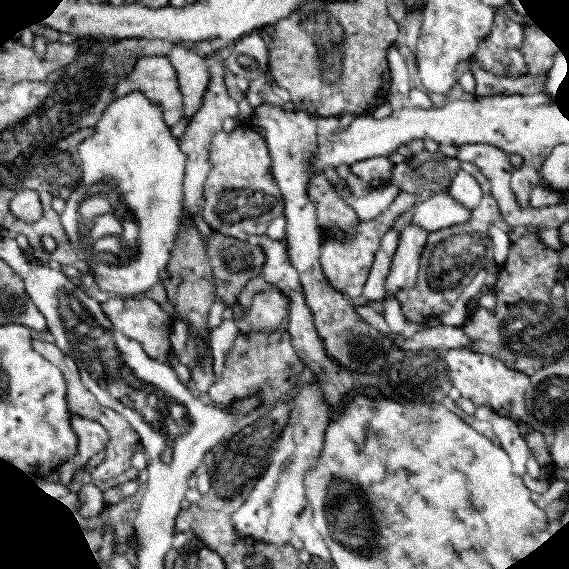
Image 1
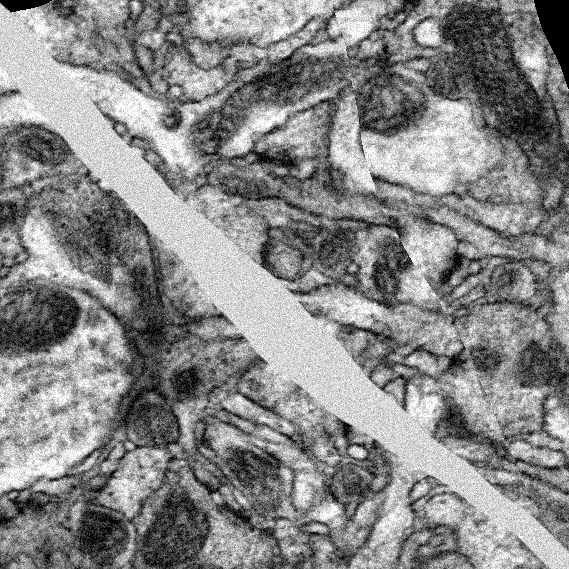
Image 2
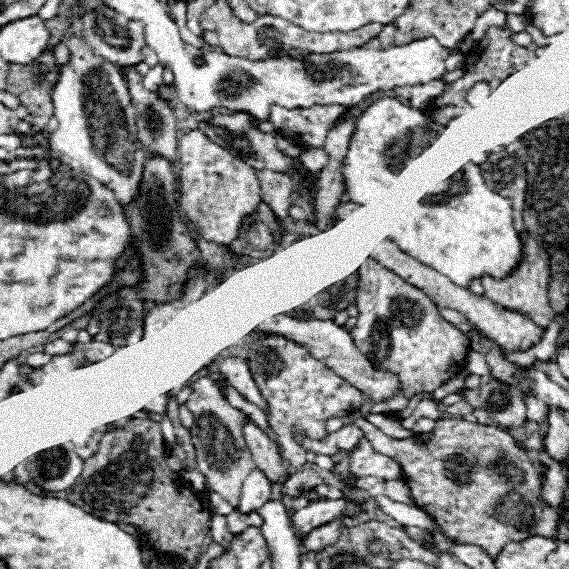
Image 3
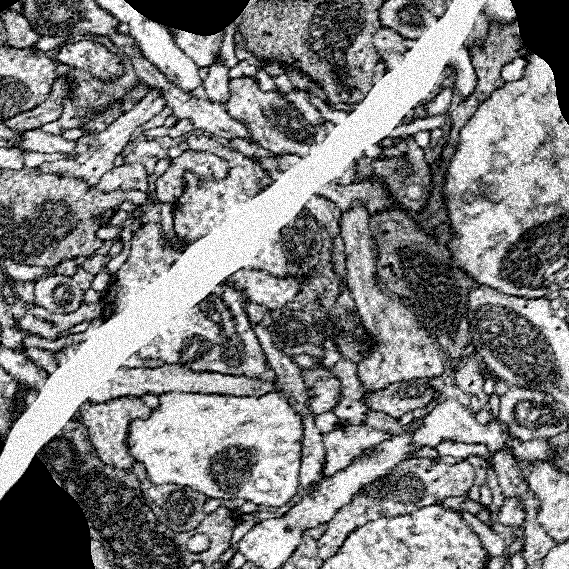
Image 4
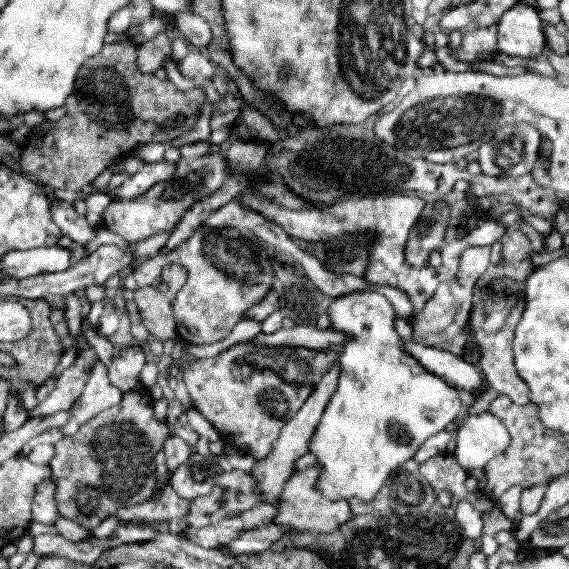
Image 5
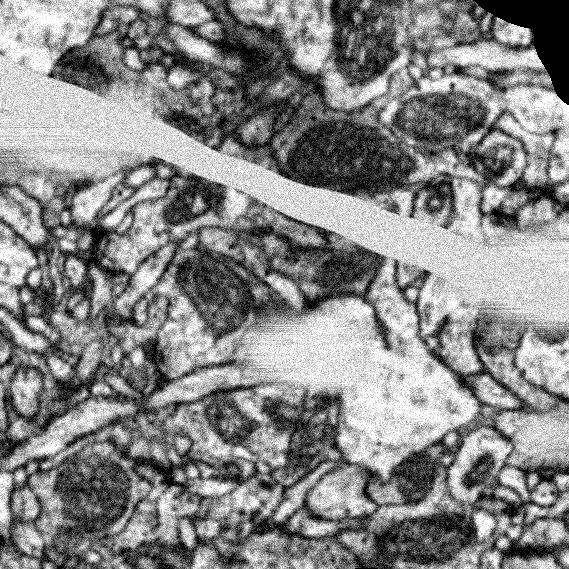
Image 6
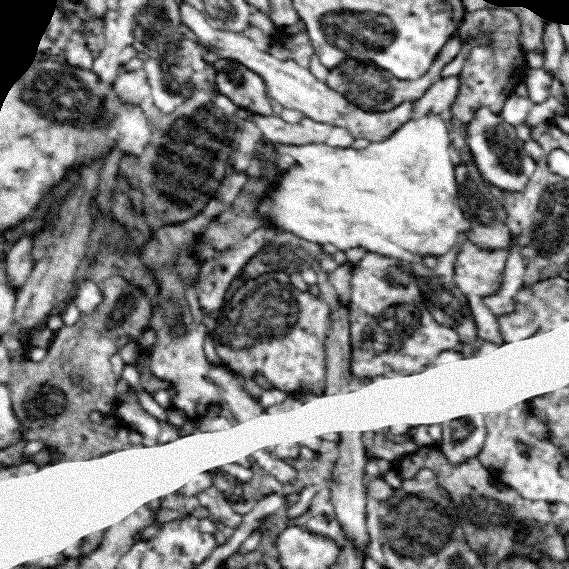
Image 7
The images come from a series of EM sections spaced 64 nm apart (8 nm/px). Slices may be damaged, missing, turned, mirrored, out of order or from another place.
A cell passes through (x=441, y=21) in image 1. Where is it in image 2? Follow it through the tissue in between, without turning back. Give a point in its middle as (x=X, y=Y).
(x=497, y=542)

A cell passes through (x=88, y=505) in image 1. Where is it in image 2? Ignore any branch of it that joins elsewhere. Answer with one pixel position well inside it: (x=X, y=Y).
(x=155, y=39)

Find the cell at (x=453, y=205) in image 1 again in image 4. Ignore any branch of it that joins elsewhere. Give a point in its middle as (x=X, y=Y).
(x=216, y=86)

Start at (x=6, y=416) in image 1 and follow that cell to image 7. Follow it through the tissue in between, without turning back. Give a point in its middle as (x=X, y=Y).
(x=367, y=6)

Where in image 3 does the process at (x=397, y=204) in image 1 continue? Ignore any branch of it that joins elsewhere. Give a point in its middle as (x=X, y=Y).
(x=303, y=394)

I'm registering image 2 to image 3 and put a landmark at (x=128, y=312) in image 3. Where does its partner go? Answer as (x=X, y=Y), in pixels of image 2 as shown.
(x=157, y=411)

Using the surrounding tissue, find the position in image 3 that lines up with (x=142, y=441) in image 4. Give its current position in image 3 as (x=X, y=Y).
(x=497, y=244)

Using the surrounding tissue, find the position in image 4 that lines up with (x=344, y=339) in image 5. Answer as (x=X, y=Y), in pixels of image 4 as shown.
(x=290, y=382)

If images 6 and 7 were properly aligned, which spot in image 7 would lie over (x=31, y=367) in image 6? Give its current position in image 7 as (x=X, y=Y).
(x=284, y=542)

